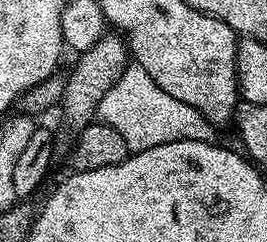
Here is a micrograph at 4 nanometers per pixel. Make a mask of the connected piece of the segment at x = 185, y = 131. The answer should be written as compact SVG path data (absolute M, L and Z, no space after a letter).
M135 63L123 70L121 77L103 94L103 102L99 102L96 119L100 123L111 126L123 134L123 142L127 142L130 153L151 150L151 146L163 146L167 142L183 142L184 140L214 139L215 126L195 106L187 106L187 102L179 102L179 98L171 98L167 90L163 90L151 79L151 74Z

